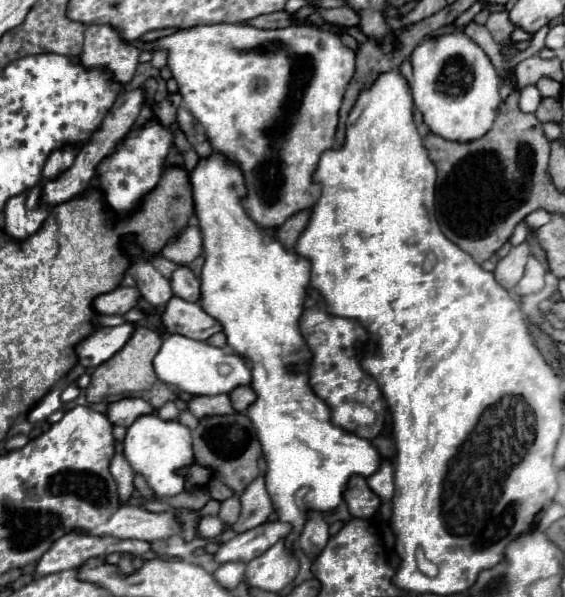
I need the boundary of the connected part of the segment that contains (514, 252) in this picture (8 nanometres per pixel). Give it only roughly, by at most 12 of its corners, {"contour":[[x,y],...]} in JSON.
{"contour":[[529,242],[513,246],[495,266],[497,282],[513,288],[529,258]]}

